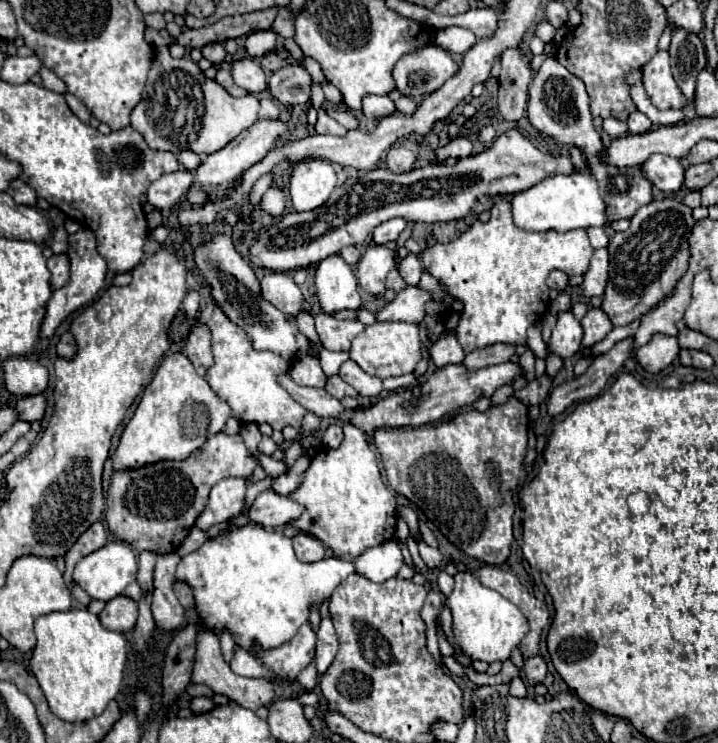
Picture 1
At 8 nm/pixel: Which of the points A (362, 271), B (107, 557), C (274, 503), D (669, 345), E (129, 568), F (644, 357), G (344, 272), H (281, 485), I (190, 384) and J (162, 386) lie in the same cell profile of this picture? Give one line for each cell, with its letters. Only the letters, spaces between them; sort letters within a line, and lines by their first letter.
A
B E
C
D F
G
H
I J

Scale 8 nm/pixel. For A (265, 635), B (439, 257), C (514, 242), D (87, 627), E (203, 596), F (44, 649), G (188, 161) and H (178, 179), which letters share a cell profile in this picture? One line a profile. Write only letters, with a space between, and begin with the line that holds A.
A E
B C
D F
G
H

